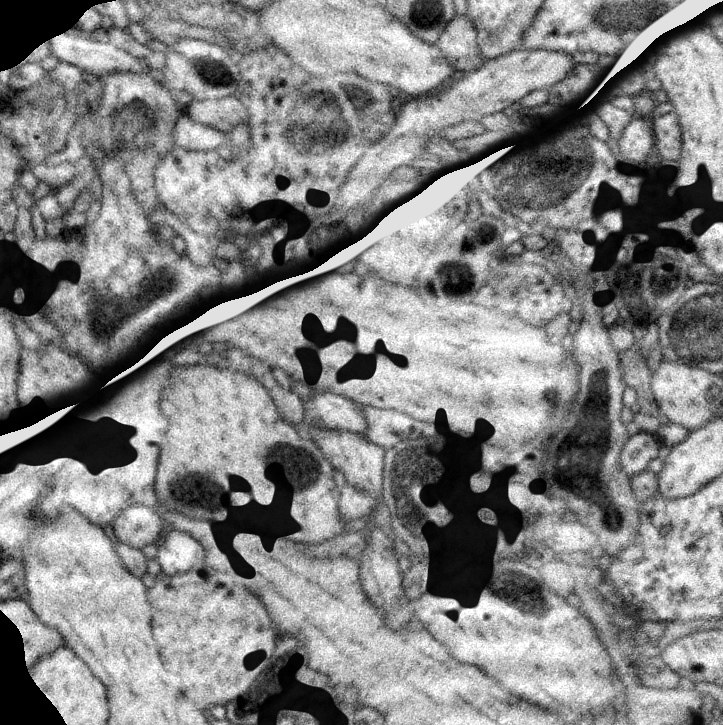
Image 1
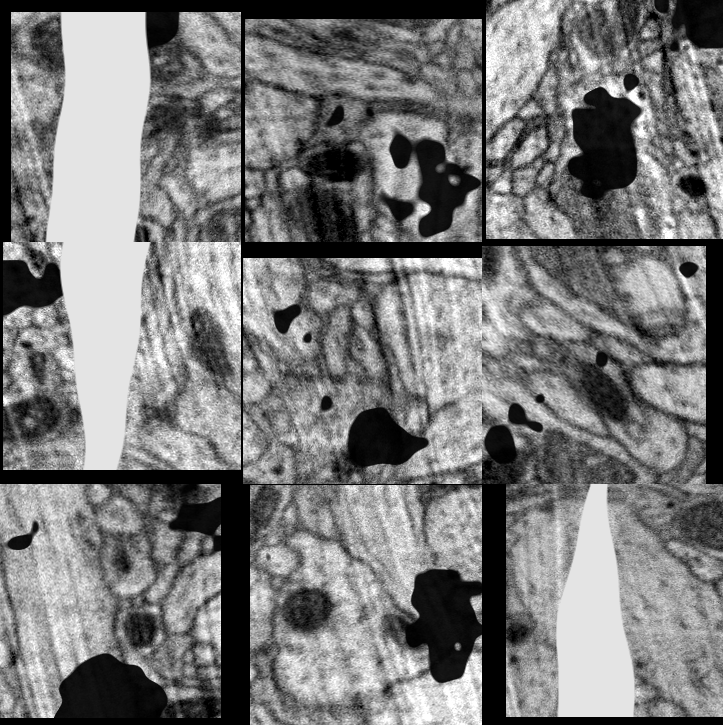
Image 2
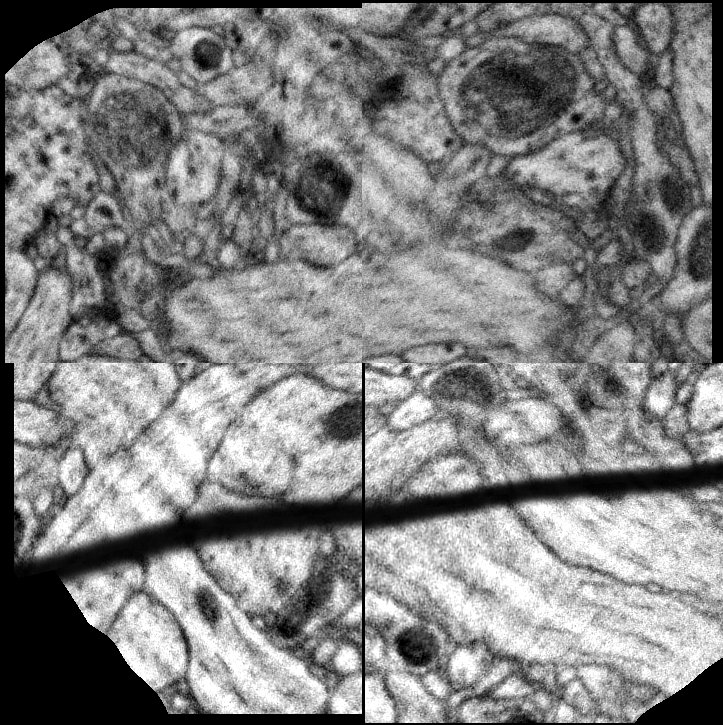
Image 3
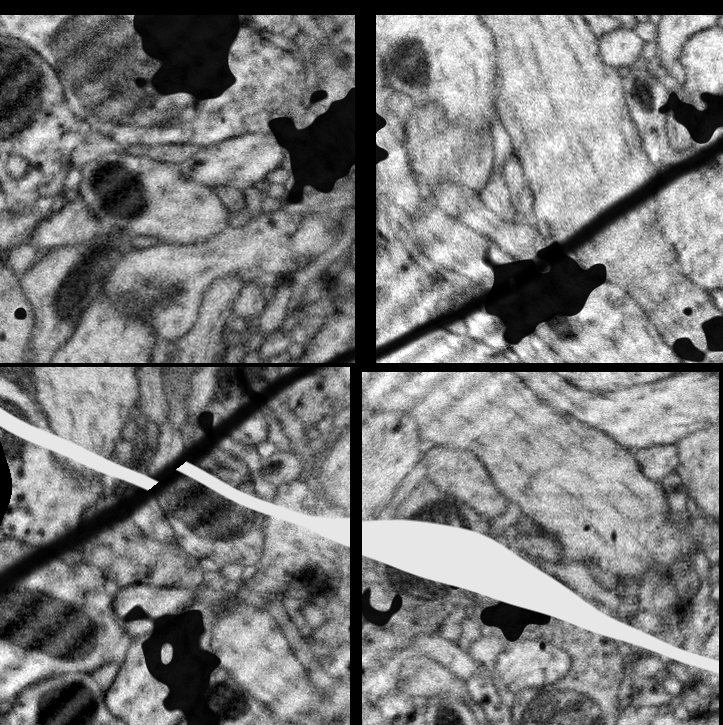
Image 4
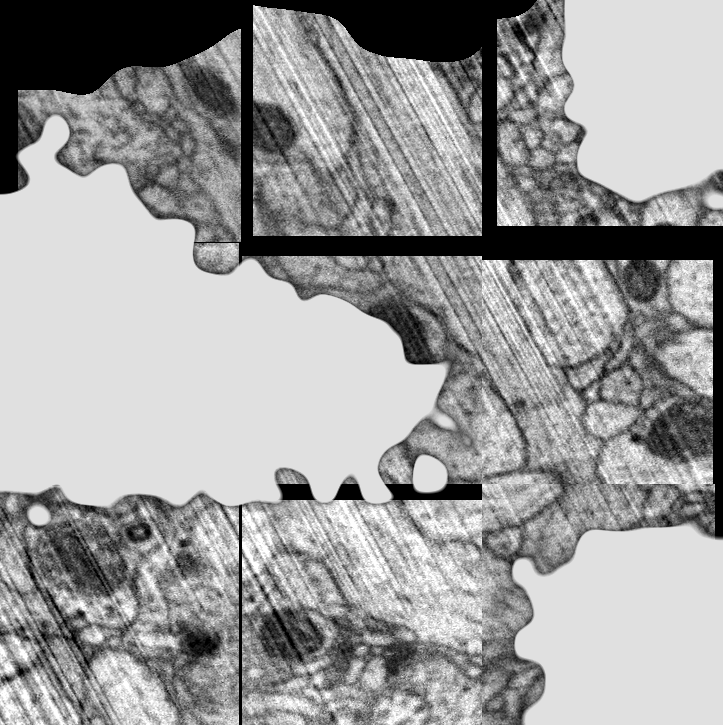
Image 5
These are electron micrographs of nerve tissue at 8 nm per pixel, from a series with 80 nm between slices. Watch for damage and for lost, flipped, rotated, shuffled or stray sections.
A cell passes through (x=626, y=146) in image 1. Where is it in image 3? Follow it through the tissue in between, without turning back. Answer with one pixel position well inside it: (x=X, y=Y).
(x=633, y=54)

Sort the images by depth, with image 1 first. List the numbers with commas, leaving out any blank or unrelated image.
1, 2, 3, 4, 5

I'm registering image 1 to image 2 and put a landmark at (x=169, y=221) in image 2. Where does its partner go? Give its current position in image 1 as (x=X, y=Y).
(x=201, y=109)

